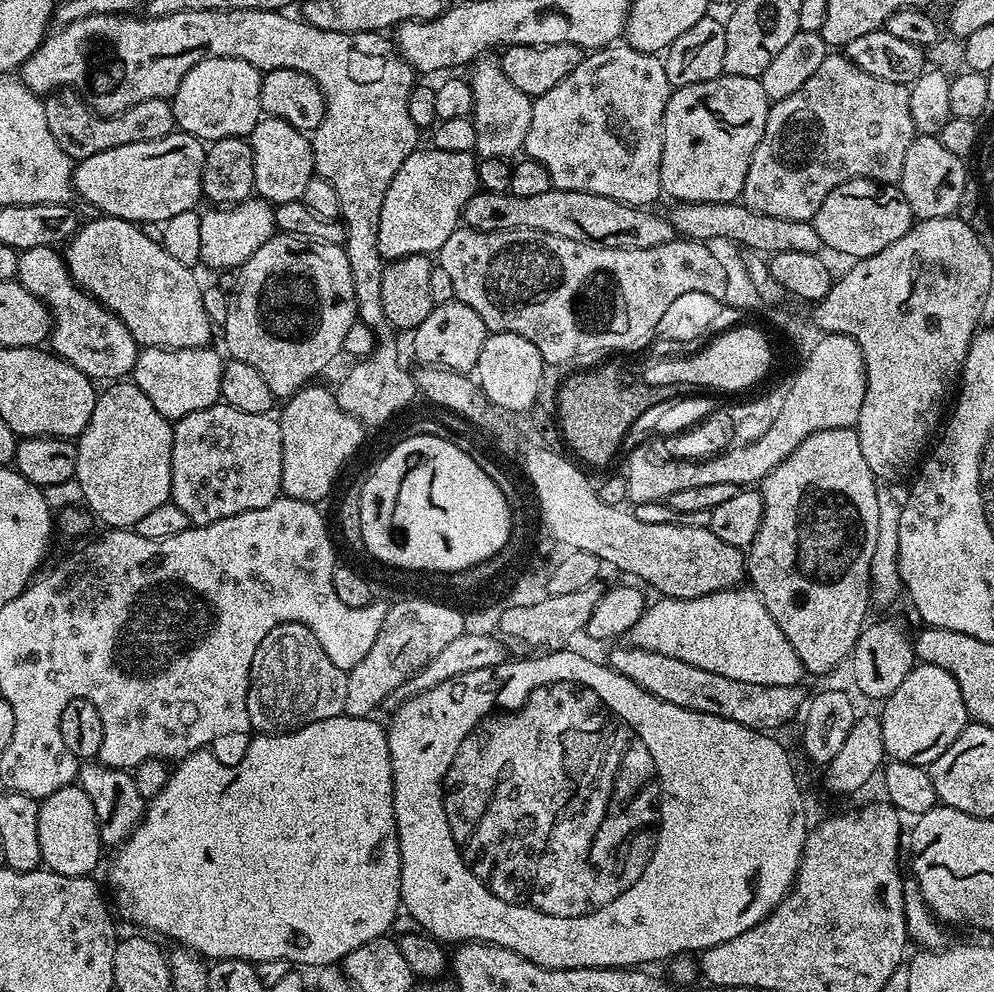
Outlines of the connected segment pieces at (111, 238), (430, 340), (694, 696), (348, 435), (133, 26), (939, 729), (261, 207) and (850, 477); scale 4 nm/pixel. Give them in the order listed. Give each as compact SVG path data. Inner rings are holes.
M103 214L97 220L81 223L80 229L67 241L62 255L72 283L81 292L93 296L99 304L109 308L130 330L137 345L146 348L206 348L213 343L214 325L202 310L202 284L196 281L193 269L166 254L159 239L151 240L141 225L131 220Z
M453 298L450 302L432 307L430 314L426 314L426 319L414 329L411 333L412 352L420 359L421 365L432 364L435 368L449 368L452 372L468 374L475 369L478 354L482 354L482 342L489 334L482 318L478 318L478 314L474 314L474 310L470 310L470 306L466 306L461 300Z
M623 646L616 648L606 657L606 663L618 674L630 678L642 690L670 702L674 706L682 706L686 710L714 714L718 718L726 718L730 722L738 722L755 732L771 733L772 728L780 728L792 719L801 715L806 704L803 687L762 686L754 682L738 682L734 678L722 678L722 674L713 674L711 670L702 670L698 666L690 666L690 662L681 662L678 658L669 658L666 654L654 654L650 650Z
M309 386L300 388L283 401L284 409L278 412L280 429L282 430L282 482L280 491L283 495L295 500L305 500L307 504L316 504L324 500L332 492L344 463L355 454L364 440L365 425L346 414L338 406L335 391L329 388Z
M186 10L182 14L170 14L169 16L149 16L147 14L117 14L114 12L93 12L91 14L77 15L77 20L69 22L65 28L60 28L53 31L51 34L44 37L40 41L38 50L24 64L21 64L18 72L22 77L24 84L28 87L28 91L37 94L47 94L57 90L71 90L79 92L83 96L84 101L88 103L88 107L100 116L113 116L122 110L126 110L130 106L134 106L138 102L146 102L150 98L162 98L168 100L178 90L178 82L182 82L182 78L186 78L186 70L190 70L190 66L194 66L198 62L202 62L206 58L213 56L214 58L238 58L250 62L250 66L254 66L261 74L270 70L302 70L302 74L310 74L310 78L314 78L314 82L318 82L318 86L324 95L324 117L315 132L311 133L312 141L312 163L315 165L315 175L326 178L326 182L330 182L330 186L334 186L334 190L338 194L338 206L340 207L340 219L344 221L344 229L346 230L346 242L342 246L346 258L350 258L350 275L354 277L354 298L358 302L364 300L372 300L379 302L382 298L382 274L384 273L384 265L386 261L380 256L378 250L378 222L382 214L382 198L386 198L386 190L390 190L390 182L394 182L394 174L398 174L398 166L402 166L402 162L406 162L406 158L410 158L410 154L417 151L418 148L418 129L414 126L414 122L410 122L410 110L408 109L408 99L414 87L414 69L411 64L400 57L396 51L393 41L387 40L387 35L379 32L335 32L334 30L318 30L318 26L310 26L303 20L296 20L292 14L285 14L283 11L271 12L270 10L226 10L219 12L218 10Z
M917 663L902 678L902 686L883 701L878 715L882 722L884 755L888 760L907 764L930 766L952 745L954 738L970 722L966 702L962 702L962 690L954 682L954 674L942 670L942 666Z
M249 198L240 204L230 204L227 206L212 206L200 212L202 222L202 250L200 260L208 263L212 268L232 268L239 270L276 232L276 223L272 213L273 205L261 198Z
M835 428L810 434L810 438L806 438L796 447L794 454L786 457L758 485L758 491L764 503L764 513L762 522L758 526L758 534L746 549L746 576L751 587L755 588L756 593L762 598L766 610L770 610L770 618L774 618L774 622L778 622L778 626L782 630L782 634L786 634L790 646L794 646L794 654L798 654L805 673L832 672L843 660L845 663L851 657L854 646L858 642L860 629L865 627L866 621L869 619L867 616L872 590L870 566L874 558L874 550L878 546L878 498L876 497L878 485L876 484L878 484L877 477L872 475L870 466L866 466L866 458L862 454L862 446L858 442L856 429Z

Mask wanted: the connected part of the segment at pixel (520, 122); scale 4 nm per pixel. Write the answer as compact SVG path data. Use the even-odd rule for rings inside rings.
M481 58L475 61L476 73L470 76L474 106L470 117L474 126L475 155L480 160L498 158L508 160L521 151L526 142L526 130L530 130L530 114L533 97L522 94L506 74L502 74L500 61L496 58Z

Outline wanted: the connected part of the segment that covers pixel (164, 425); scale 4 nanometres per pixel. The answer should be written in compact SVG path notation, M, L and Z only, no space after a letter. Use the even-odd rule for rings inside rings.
M112 382L107 385L108 388L99 393L96 397L96 405L94 406L94 414L90 414L90 422L86 426L86 430L75 441L76 446L76 474L74 479L78 482L78 486L82 486L82 494L84 495L84 504L87 511L91 513L97 521L100 520L109 529L127 528L135 529L138 518L142 518L145 514L150 514L150 510L156 509L158 506L169 503L172 494L172 424L162 414L158 414L158 410L154 410L154 402L150 402L150 398L146 398L146 394L142 394L142 390L138 390L138 386L131 382Z

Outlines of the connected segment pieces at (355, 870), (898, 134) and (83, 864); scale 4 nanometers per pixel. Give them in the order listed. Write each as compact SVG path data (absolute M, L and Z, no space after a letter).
M342 715L322 718L322 722L310 722L293 732L283 732L277 736L256 734L252 738L244 757L237 764L223 764L212 750L201 750L190 753L171 769L161 792L147 801L140 825L115 849L116 857L108 868L108 876L112 879L112 892L116 895L115 907L118 912L120 907L121 914L140 927L137 929L147 930L149 933L157 932L152 933L157 937L169 936L180 943L177 945L212 962L259 962L282 958L289 960L293 966L309 964L310 967L316 968L315 970L339 965L344 956L350 954L350 950L358 950L358 946L366 946L366 942L374 942L374 938L385 935L389 931L388 927L396 920L396 911L399 913L402 908L400 843L394 818L394 786L385 725L379 724L376 718Z
M843 54L828 55L822 62L822 66L818 66L818 70L814 70L814 75L799 90L794 90L794 94L790 94L790 98L782 98L769 107L766 130L754 150L750 170L746 170L742 202L750 210L754 210L758 214L766 214L770 218L811 221L812 217L818 214L818 206L822 206L826 194L830 194L830 190L842 186L842 182L847 180L877 180L880 184L895 185L902 174L902 162L906 158L906 150L910 150L910 142L918 134L914 126L914 118L910 118L908 89L909 85L907 84L886 82L886 78L874 78L874 74L866 74L866 70L858 70L858 66L854 66Z
M75 783L54 790L40 801L38 810L38 846L43 867L63 876L92 876L100 860L102 845L98 834L98 818L90 798Z

